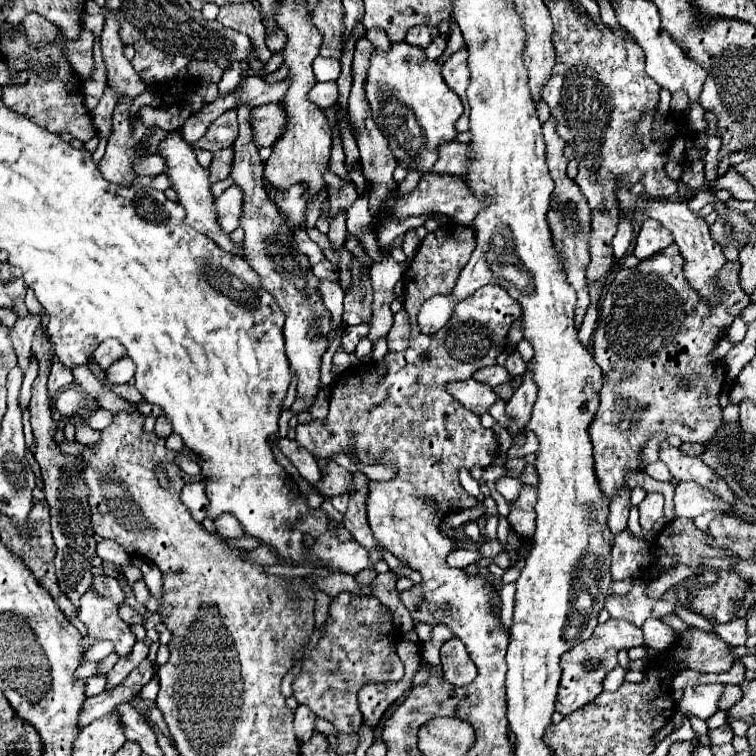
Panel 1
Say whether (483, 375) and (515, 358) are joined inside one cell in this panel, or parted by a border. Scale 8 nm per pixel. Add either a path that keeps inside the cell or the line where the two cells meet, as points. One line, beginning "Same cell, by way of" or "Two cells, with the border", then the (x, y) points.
Two cells, with the border (504, 366), (507, 368), (509, 375), (513, 378)

